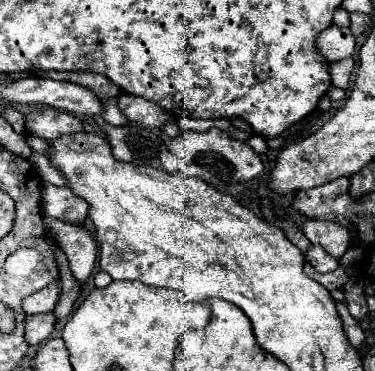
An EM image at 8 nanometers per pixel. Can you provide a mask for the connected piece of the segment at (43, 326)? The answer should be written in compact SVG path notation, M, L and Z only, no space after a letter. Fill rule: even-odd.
M49 312L49 314L37 314L37 316L27 316L25 340L29 342L29 346L37 346L39 342L49 338L53 328L55 328L55 316L53 316L53 312Z

